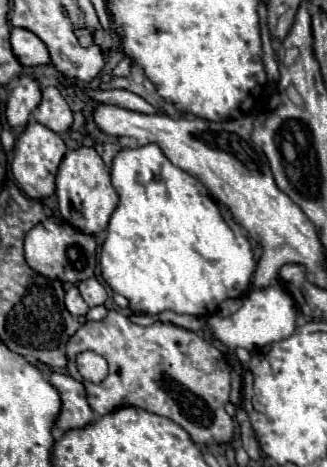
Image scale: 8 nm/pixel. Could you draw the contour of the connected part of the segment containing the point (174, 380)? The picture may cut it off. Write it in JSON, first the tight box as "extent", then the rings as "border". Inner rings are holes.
{"extent":[66,310,234,446],"border":[[[110,310],[104,320],[84,322],[80,326],[80,330],[66,342],[66,358],[68,358],[66,366],[68,366],[70,376],[84,384],[88,404],[98,416],[110,414],[122,406],[142,408],[146,412],[170,418],[172,422],[182,426],[198,446],[208,446],[212,442],[228,442],[234,436],[234,420],[224,412],[224,406],[230,396],[230,364],[218,348],[208,344],[196,332],[190,332],[172,322],[160,322],[160,320],[156,320],[150,326],[138,326],[128,316],[124,316],[116,310]],[[86,350],[100,354],[108,362],[110,372],[108,372],[106,380],[102,380],[100,384],[86,382],[78,374],[76,356]]]}

